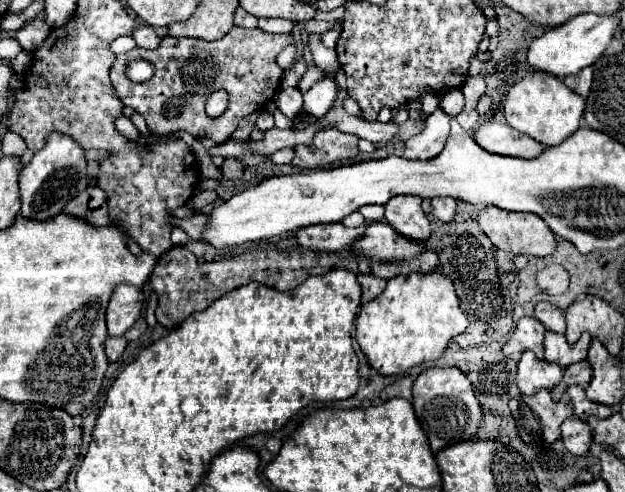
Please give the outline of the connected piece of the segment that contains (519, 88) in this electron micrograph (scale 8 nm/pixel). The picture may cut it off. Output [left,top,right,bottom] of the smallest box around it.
[503,72,585,146]

